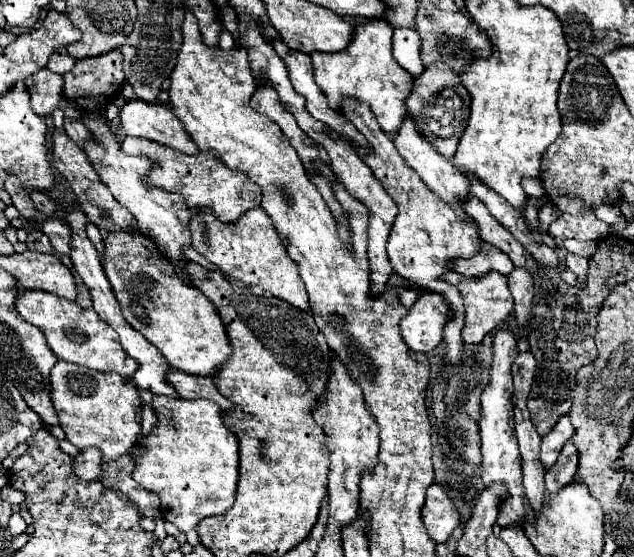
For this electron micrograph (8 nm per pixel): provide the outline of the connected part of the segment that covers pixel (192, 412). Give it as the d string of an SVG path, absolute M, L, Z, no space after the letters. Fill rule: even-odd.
M155 397L157 427L141 439L145 453L135 457L133 479L161 497L161 515L181 531L191 531L205 517L223 515L231 509L237 489L239 443L235 433L225 427L223 411L205 399Z

